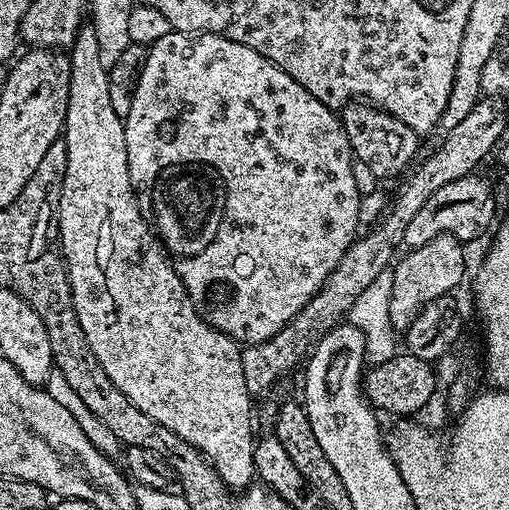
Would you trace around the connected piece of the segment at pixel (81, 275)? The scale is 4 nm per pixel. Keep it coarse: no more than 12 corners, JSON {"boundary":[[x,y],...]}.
{"boundary":[[97,26],[72,44],[60,252],[124,398],[253,484],[242,349],[140,209]]}

